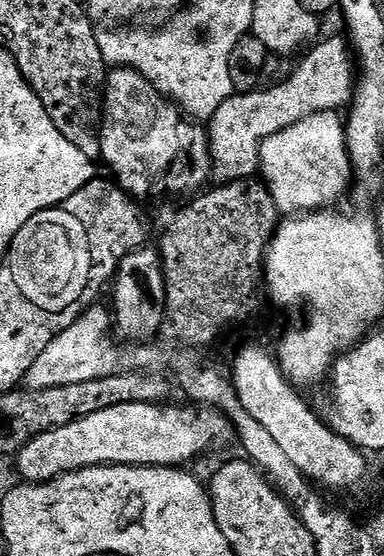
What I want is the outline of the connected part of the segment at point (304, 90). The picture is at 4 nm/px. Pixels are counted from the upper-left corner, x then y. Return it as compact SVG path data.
M341 36L313 43L307 49L308 57L293 70L289 80L273 88L234 94L218 106L206 128L208 145L212 148L213 181L231 182L255 177L260 166L260 147L266 138L294 126L294 122L306 118L311 112L335 112L351 105L354 52L349 41Z

